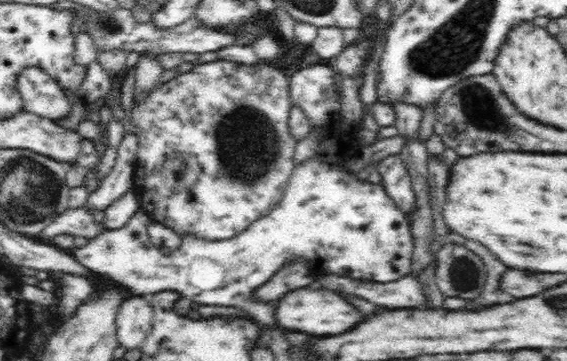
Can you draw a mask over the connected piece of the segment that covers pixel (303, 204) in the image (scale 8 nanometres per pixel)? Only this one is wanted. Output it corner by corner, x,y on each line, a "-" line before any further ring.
321,62
311,65
310,67
305,67
305,69
297,71
289,78
289,92
292,106
297,106
303,110
305,116
307,116
312,125
317,128
319,140
317,142
317,147
313,157
296,165
293,174
291,175
291,179
289,179
286,190
284,191
283,197
281,198
281,203
279,203
277,207
274,207
269,215
255,219
255,221
251,223
245,231
241,231
239,235
235,235
235,237
231,237
231,239
207,241
206,239
199,239
194,235
185,235
182,237
181,245
171,255
165,256
161,254
159,248
155,247
150,240
148,225
152,222
152,220
144,211
137,209
137,213
135,213
135,215
133,215
133,217
131,217
131,219
123,225
123,227
119,229
103,230
99,235
97,235
97,237
90,239
88,244
85,246
79,248
74,247
70,254
75,259
79,260
79,263
83,264
83,267
86,267
93,273
98,274
99,277
103,277
108,281
117,283
119,286
123,286
127,290
132,290
132,293
135,296
147,296
148,294
154,294
167,290
174,292
179,291
181,295
185,295
185,298
190,301
195,301
195,303
199,303
199,305
225,305
225,307
235,307
235,311
243,311
243,315
251,315
251,319
255,319
255,323
263,323
263,325
269,325
269,327
277,327
277,325
275,325
275,315
271,315
271,303
259,303
259,299
253,299
253,293
255,293
255,289
259,289
263,283
267,283
267,277
273,277
273,275
275,275
275,271
279,271
285,263
299,261
299,259
301,259
301,261
307,261
307,263
317,263
317,261
319,261
319,263
321,263
321,271
323,271
323,273
329,273
329,271
333,271
333,269
339,269
339,275
341,275
341,277
343,277
343,273
347,273
347,271
349,271
349,277
363,279
363,281
377,281
377,283
389,283
390,281
395,281
396,279
401,279
405,276
411,276
411,271
413,271
413,268
411,268
411,255
415,244
413,243
413,236
411,235
409,221
405,217
405,214
397,207
397,204
393,201
393,199
387,195
387,192
384,190
383,186
379,184
373,185
373,183
369,183
367,180
361,181
361,179
357,179
354,173
351,171
346,171
346,165
339,163
339,161
337,161
337,165
335,165
335,163
331,163
331,161
335,161
335,159
337,159
337,153
354,154
355,150
361,147
361,143
358,143
355,132
349,133
345,130
345,128
343,128
343,126
333,124
333,121
337,121
337,119
341,118
342,115
342,106
340,103
341,95
337,95
335,92
337,87
335,87
335,81
333,81
335,74
336,73
330,66
328,66
325,62

